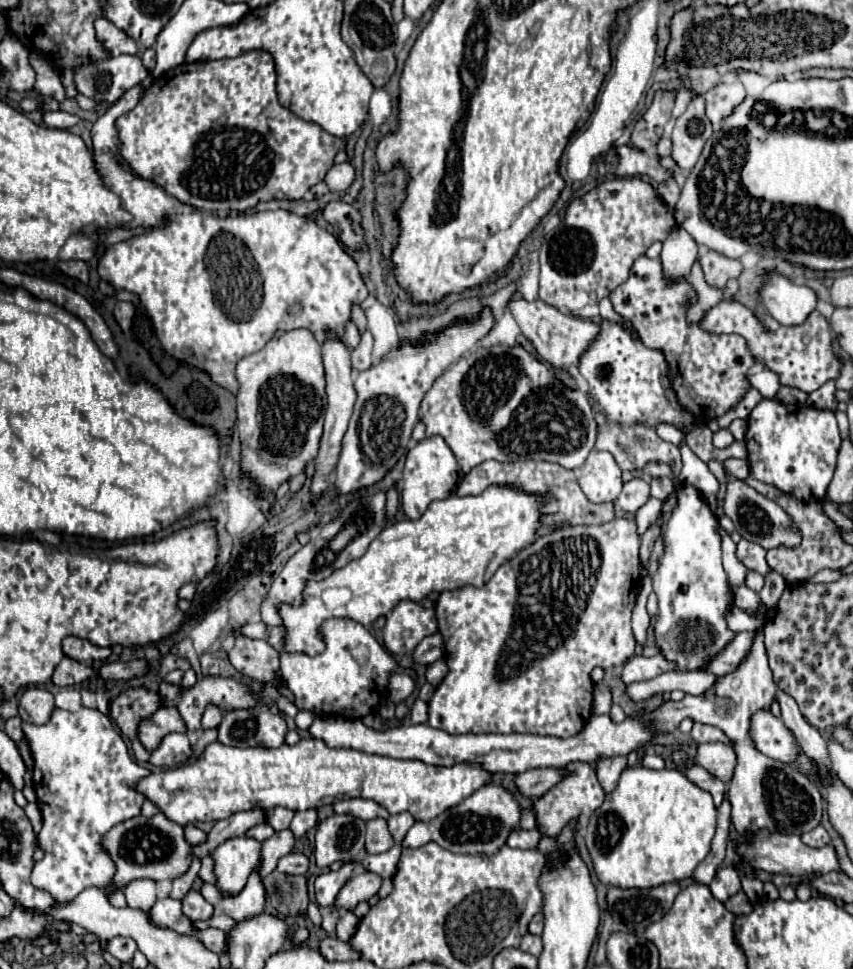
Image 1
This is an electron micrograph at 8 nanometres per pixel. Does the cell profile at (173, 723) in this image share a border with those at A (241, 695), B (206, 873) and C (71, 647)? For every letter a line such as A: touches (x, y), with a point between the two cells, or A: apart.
A: touches (179, 713)
B: apart
C: apart

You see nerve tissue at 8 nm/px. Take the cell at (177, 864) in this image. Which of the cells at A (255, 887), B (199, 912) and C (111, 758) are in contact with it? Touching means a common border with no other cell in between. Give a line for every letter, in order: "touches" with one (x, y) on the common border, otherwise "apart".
A: apart
B: apart
C: touches (109, 852)

